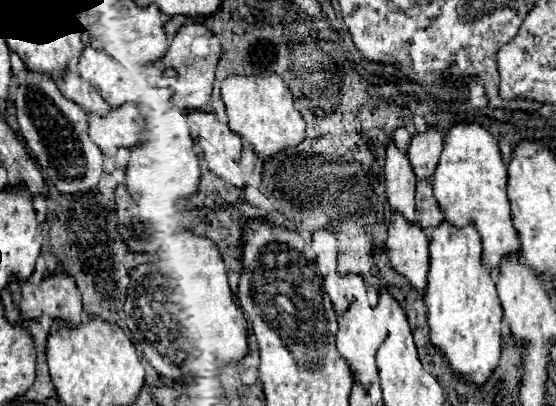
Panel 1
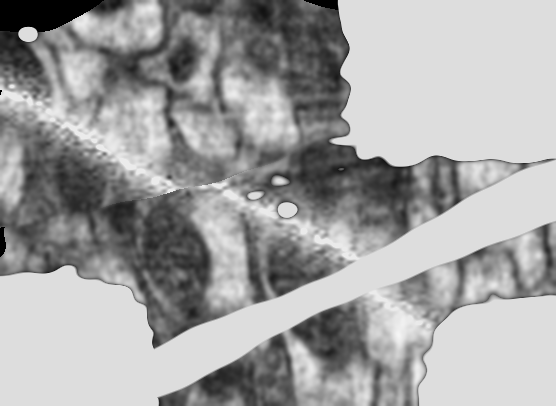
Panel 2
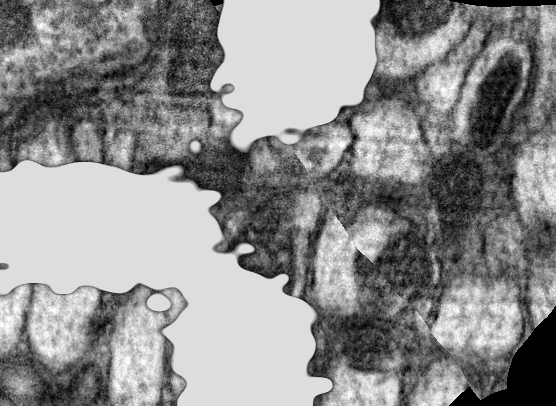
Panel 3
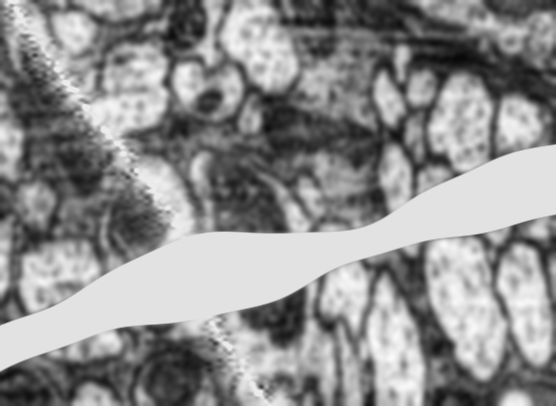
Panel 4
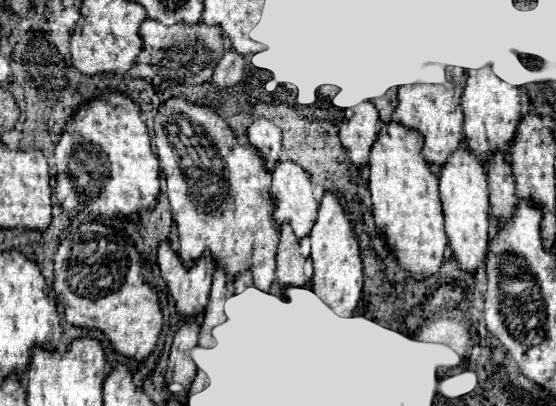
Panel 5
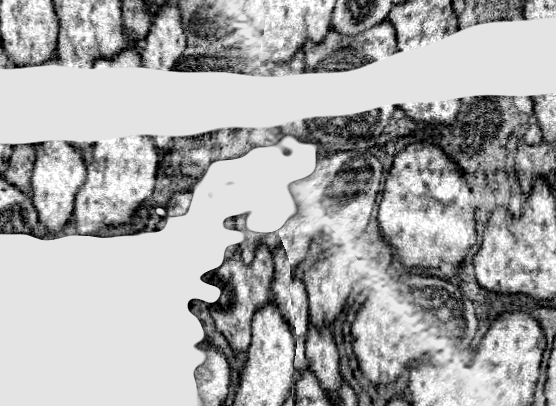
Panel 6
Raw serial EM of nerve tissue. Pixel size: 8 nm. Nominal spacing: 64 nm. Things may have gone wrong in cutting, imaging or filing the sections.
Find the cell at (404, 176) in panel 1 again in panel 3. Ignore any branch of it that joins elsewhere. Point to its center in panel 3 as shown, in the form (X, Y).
(120, 154)

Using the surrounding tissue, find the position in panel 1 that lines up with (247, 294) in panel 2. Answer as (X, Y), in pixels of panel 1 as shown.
(227, 316)

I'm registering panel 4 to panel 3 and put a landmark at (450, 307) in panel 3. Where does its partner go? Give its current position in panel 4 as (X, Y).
(89, 274)

